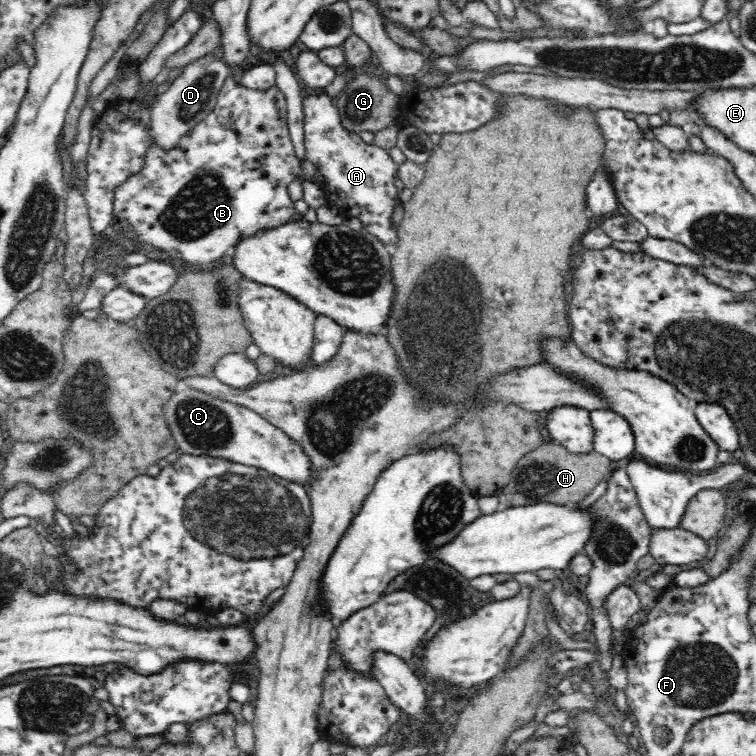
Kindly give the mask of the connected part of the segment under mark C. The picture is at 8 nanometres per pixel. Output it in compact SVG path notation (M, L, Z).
M180 386L176 394L167 403L167 406L164 407L164 414L166 414L169 428L172 430L176 447L186 454L207 455L245 466L252 466L268 472L270 475L278 476L307 488L316 480L311 459L306 455L306 451L302 449L302 446L262 416L242 406L224 402L220 398L206 396L202 392L192 391L191 388L186 386Z

